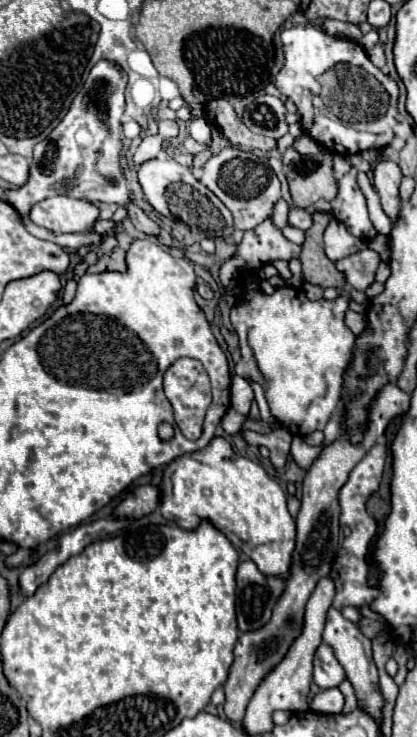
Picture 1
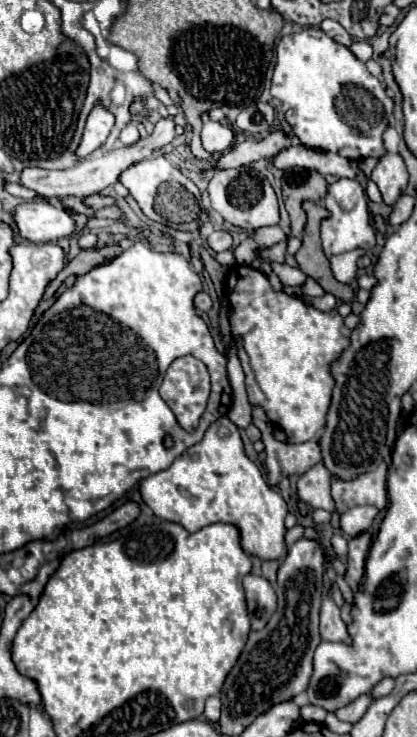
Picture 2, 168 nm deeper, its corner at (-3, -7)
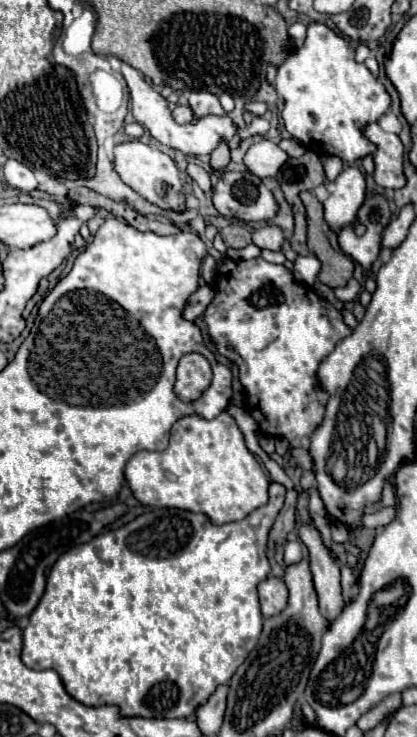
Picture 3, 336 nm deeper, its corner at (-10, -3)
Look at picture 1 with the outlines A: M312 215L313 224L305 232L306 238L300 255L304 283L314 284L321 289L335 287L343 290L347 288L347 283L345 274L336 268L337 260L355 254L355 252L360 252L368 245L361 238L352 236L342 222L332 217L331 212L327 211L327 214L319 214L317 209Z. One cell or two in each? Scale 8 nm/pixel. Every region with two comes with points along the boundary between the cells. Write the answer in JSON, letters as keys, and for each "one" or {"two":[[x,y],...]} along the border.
{"A":{"two":[[332,217],[323,232],[323,246],[325,253],[335,263]]}}

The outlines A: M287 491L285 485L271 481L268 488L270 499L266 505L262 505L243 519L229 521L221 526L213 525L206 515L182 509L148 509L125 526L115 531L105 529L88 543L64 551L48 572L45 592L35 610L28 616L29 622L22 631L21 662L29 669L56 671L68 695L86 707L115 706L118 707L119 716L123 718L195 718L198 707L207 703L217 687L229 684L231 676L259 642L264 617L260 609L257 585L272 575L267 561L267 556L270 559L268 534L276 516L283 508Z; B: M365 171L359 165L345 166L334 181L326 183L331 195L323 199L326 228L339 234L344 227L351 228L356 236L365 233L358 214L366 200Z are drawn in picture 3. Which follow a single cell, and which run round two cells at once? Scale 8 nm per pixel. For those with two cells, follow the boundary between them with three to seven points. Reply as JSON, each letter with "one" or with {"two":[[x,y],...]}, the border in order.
{"A":"one","B":"one"}

